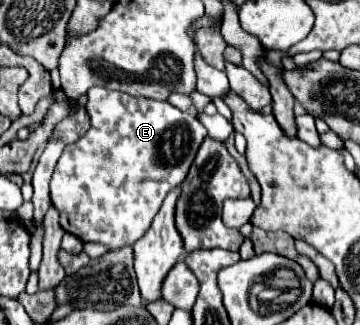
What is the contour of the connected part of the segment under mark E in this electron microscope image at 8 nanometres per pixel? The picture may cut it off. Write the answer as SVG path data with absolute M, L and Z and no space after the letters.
M102 86L90 88L87 92L87 97L88 101L86 102L85 108L88 110L88 114L90 114L92 126L90 126L90 130L88 130L80 140L76 140L74 144L68 144L68 146L66 146L62 158L60 158L58 164L56 164L56 170L54 170L54 174L52 174L52 180L50 180L50 198L52 198L52 204L54 204L54 206L58 208L58 212L60 212L60 226L62 226L66 232L78 236L82 242L100 242L100 244L110 246L112 250L118 250L118 248L124 248L124 246L132 246L138 238L144 236L144 232L148 230L152 218L154 218L156 212L160 210L160 206L162 206L166 194L168 194L170 190L174 190L176 186L180 186L182 180L186 178L188 168L190 168L190 164L192 164L192 160L194 160L194 156L196 156L196 152L198 152L202 140L208 136L208 132L206 132L206 128L200 124L198 118L194 118L194 116L190 116L190 114L186 114L186 112L174 108L170 102L160 102L160 100L142 98L142 96L130 96L130 94L110 90Z

